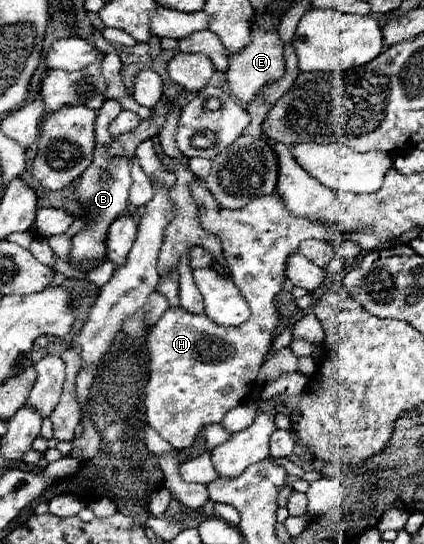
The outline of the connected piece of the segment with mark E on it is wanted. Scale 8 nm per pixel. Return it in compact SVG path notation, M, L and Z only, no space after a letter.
M252 30L252 42L238 54L230 58L230 68L226 72L226 82L232 90L232 94L244 102L250 104L258 96L260 88L266 84L272 84L284 76L284 44L276 30L264 32L264 30Z

